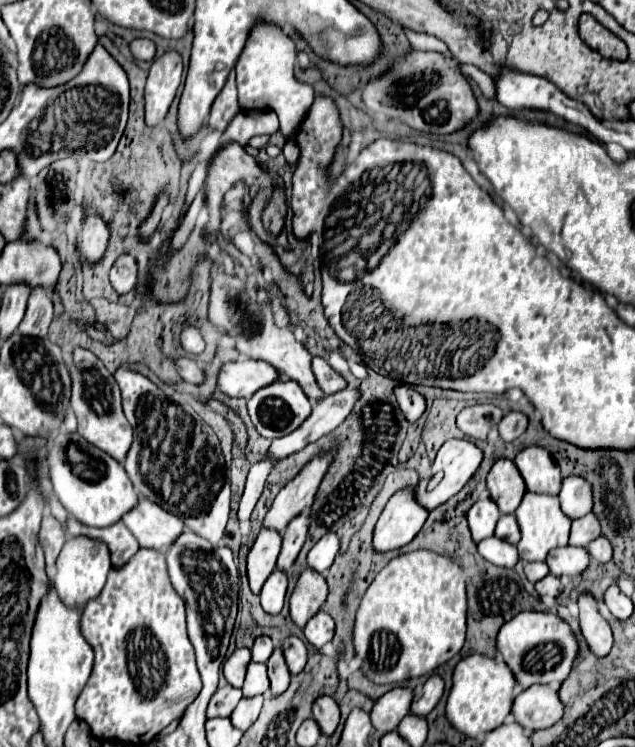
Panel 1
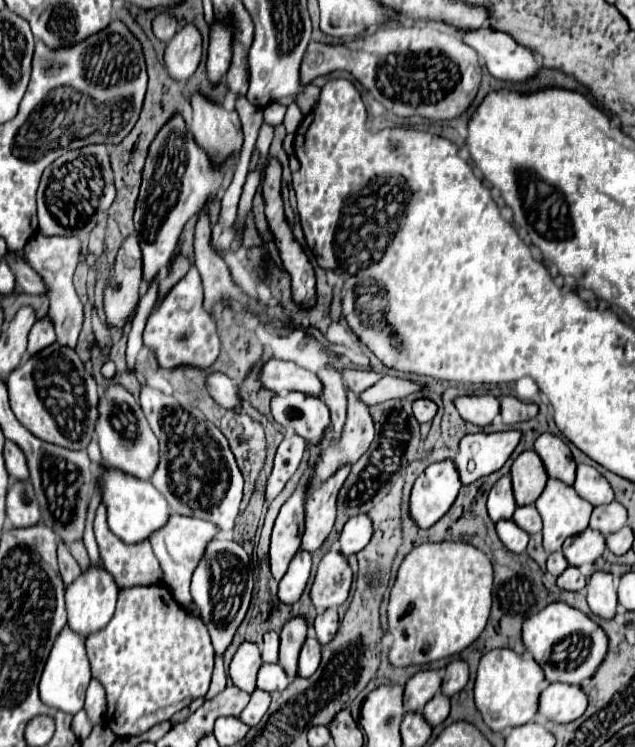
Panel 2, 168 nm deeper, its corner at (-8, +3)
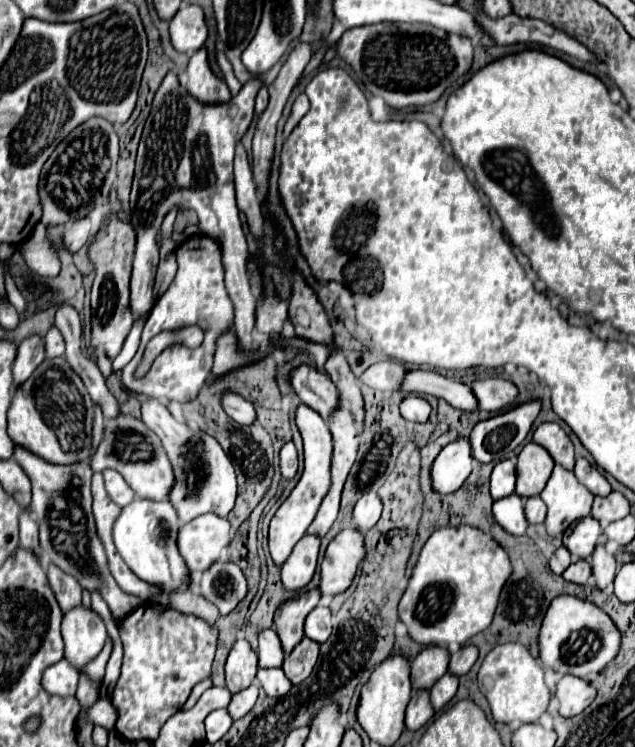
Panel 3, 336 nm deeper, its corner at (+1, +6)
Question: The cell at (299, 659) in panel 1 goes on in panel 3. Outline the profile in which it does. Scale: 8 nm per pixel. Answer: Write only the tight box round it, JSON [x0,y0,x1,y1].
[282,638,318,684]

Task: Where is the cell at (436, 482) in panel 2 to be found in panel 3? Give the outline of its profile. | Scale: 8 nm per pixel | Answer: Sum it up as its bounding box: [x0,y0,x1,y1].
[430,440,472,494]

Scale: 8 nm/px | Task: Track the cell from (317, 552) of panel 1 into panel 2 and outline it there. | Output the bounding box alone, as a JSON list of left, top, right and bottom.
[339,515,373,555]

